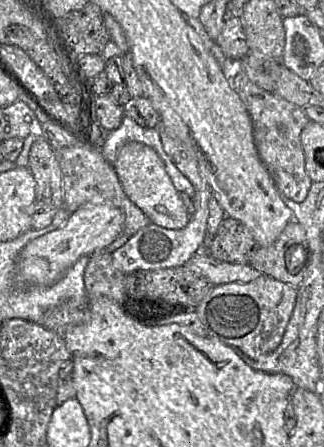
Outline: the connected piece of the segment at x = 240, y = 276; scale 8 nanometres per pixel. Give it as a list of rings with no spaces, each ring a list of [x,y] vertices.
[[[207,248],[200,249],[185,264],[205,275],[214,285],[251,282],[261,275],[260,271],[248,264],[233,264],[213,258]]]

